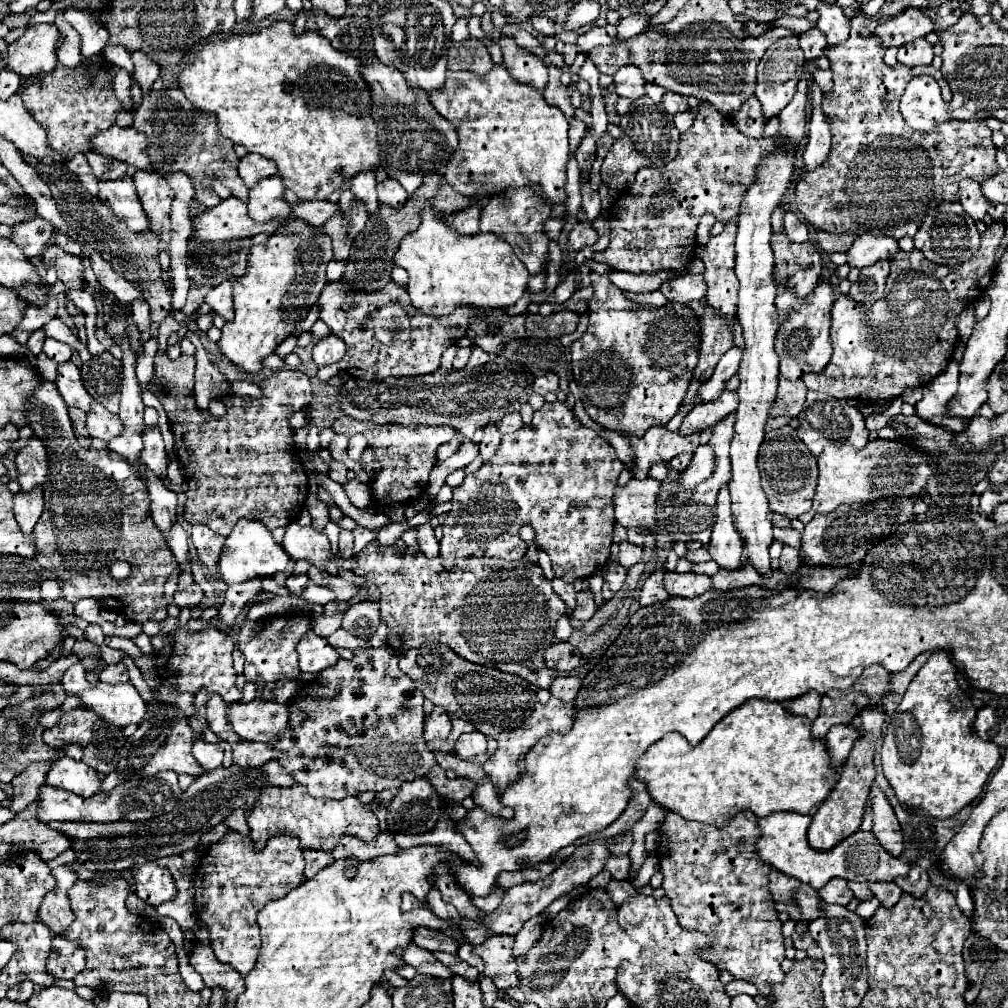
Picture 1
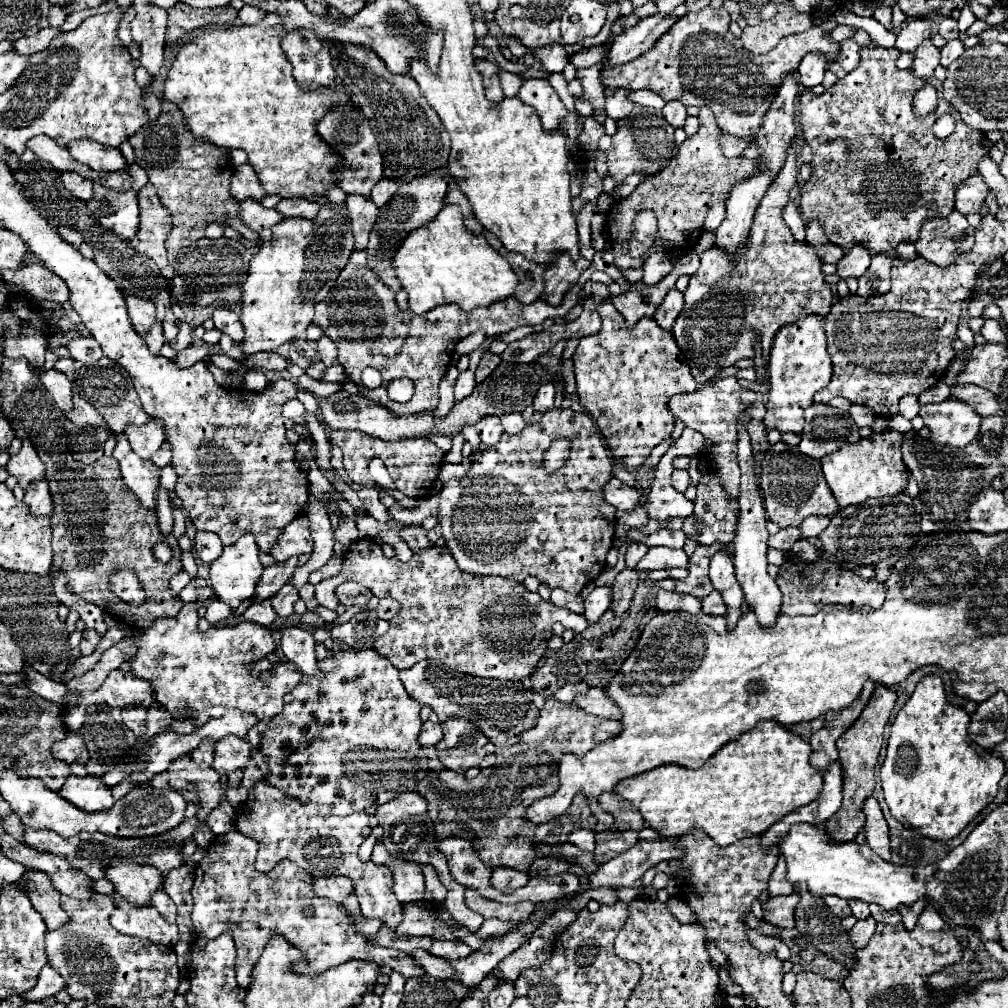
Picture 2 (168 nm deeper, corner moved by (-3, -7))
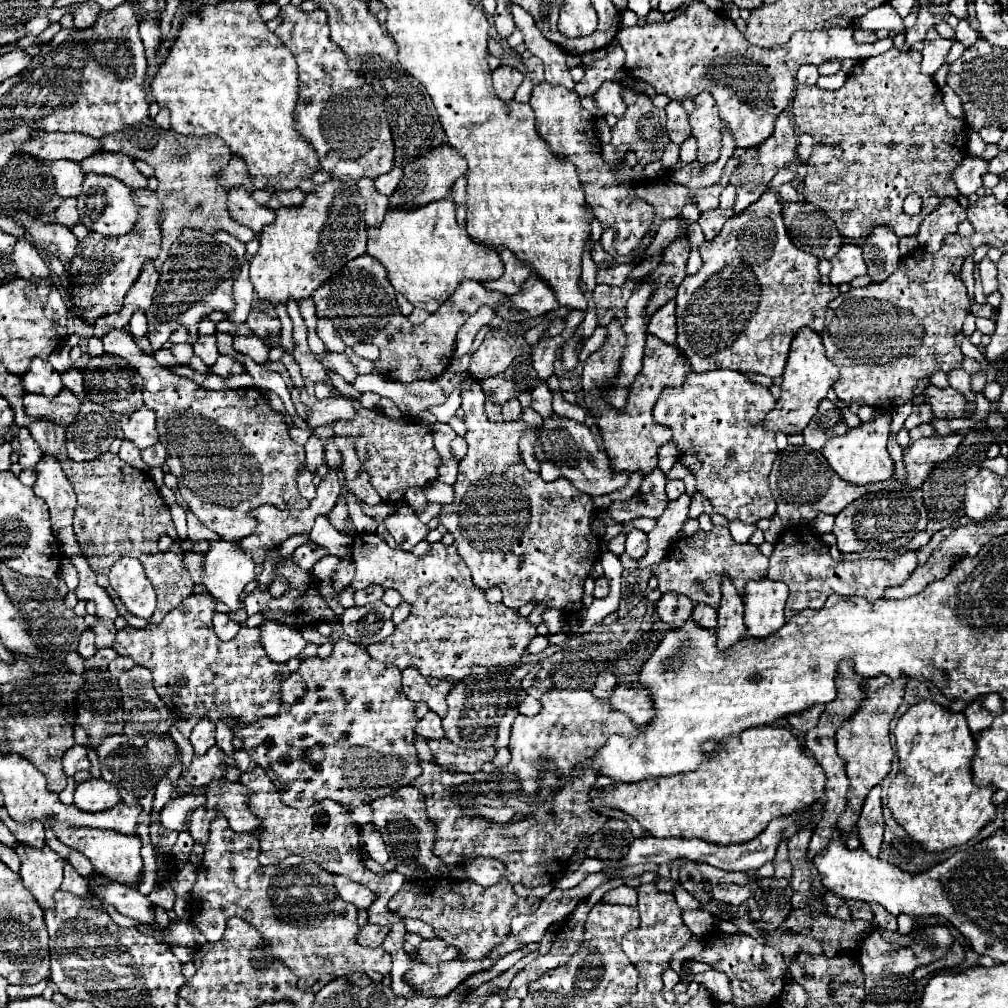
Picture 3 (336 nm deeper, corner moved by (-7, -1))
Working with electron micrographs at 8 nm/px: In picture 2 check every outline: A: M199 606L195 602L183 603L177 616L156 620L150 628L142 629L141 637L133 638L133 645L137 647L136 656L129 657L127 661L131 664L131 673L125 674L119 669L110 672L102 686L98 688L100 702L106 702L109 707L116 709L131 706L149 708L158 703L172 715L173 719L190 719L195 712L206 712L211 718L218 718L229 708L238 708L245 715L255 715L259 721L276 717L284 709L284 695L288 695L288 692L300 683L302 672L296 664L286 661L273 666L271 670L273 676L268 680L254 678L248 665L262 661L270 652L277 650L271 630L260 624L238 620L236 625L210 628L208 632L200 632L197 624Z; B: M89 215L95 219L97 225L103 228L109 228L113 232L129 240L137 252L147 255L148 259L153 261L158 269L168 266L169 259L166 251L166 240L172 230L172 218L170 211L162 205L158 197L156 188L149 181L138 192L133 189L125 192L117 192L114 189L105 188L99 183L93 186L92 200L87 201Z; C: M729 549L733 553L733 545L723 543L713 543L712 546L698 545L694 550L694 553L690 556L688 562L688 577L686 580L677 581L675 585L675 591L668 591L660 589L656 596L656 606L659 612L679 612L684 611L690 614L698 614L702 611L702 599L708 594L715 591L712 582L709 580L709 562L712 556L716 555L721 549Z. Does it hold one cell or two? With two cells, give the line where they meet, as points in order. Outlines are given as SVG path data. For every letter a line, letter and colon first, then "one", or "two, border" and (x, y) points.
A: two, border (130, 673), (145, 679), (151, 685), (156, 702)
B: two, border (137, 192), (139, 221), (138, 228), (131, 241)
C: two, border (674, 591), (690, 594), (701, 599)

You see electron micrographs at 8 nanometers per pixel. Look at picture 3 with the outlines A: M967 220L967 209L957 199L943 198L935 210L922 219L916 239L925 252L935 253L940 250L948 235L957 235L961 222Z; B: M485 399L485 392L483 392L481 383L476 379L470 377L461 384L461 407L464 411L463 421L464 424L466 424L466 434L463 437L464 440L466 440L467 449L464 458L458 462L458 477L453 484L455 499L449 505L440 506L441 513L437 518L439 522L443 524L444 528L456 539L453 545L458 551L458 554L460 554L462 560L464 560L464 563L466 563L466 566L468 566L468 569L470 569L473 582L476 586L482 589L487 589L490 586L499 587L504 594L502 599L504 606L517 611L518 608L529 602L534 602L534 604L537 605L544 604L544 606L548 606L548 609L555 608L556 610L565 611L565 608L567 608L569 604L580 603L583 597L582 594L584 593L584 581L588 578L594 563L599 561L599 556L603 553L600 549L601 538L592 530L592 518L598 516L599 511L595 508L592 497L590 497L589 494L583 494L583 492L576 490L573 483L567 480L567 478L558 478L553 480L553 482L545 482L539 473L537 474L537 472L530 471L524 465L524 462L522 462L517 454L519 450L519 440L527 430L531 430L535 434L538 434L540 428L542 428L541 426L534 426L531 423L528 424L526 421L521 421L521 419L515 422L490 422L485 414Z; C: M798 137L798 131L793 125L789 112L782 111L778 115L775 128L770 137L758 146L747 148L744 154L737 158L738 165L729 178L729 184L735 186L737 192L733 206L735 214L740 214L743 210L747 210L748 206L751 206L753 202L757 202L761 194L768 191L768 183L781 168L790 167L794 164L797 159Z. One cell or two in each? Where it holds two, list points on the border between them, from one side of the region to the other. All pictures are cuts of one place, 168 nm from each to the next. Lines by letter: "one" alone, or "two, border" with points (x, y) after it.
A: one
B: one
C: one

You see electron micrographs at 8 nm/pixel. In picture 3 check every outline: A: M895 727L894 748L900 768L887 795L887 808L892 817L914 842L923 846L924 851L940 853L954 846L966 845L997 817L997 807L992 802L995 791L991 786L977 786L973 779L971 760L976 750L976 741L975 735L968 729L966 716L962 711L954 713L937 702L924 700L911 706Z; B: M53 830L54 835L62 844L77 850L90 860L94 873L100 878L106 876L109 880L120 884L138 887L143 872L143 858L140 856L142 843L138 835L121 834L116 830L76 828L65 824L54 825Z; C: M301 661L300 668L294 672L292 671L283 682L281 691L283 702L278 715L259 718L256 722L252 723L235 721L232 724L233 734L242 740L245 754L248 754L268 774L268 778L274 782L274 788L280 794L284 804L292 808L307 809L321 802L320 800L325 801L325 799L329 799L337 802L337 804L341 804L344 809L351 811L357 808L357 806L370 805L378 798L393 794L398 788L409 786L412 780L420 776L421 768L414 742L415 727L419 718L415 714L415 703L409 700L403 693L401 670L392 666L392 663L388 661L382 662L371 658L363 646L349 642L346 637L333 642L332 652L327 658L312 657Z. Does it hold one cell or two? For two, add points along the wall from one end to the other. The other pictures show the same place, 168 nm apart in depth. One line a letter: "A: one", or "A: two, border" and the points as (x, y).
A: one
B: one
C: one

